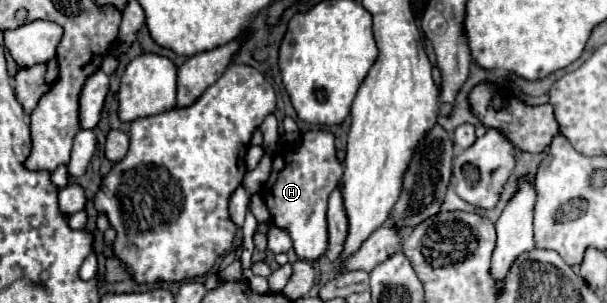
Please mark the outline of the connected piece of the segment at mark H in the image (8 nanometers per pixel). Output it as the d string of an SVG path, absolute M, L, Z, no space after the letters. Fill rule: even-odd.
M308 130L298 144L290 150L280 150L272 158L270 178L260 194L266 198L272 222L290 234L294 250L302 260L312 262L326 252L326 204L330 192L340 184L342 170L344 166L336 156L336 138L328 130Z

